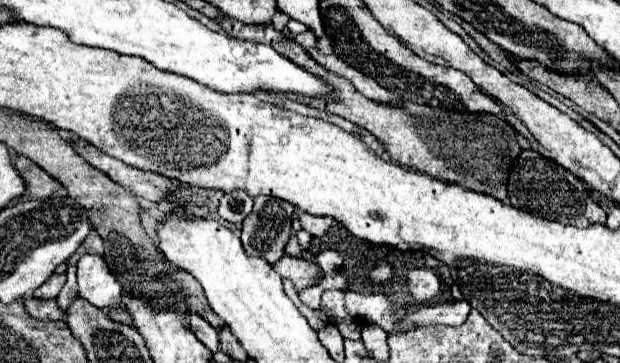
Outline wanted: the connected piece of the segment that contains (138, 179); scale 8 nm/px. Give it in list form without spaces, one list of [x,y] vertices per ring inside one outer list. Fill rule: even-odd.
[[[69,141],[69,143],[87,163],[97,167],[105,175],[109,175],[115,183],[125,187],[129,193],[135,193],[137,197],[143,197],[149,201],[161,201],[165,199],[167,189],[171,189],[171,181],[159,173],[151,173],[151,171],[125,165],[123,161],[101,153],[89,143],[81,143],[81,141]]]

